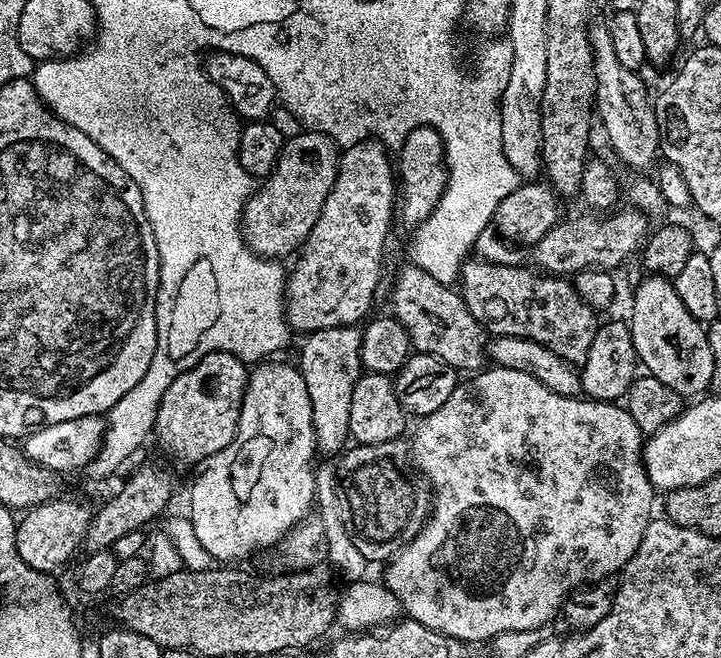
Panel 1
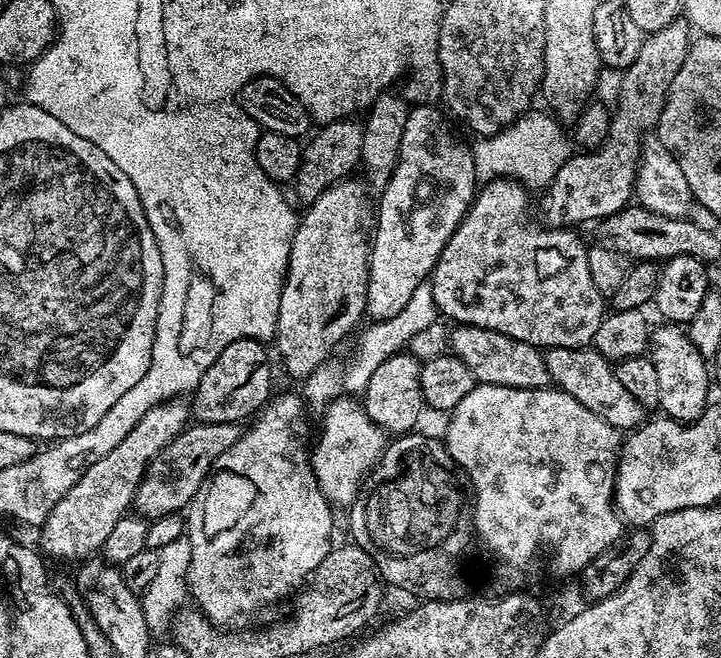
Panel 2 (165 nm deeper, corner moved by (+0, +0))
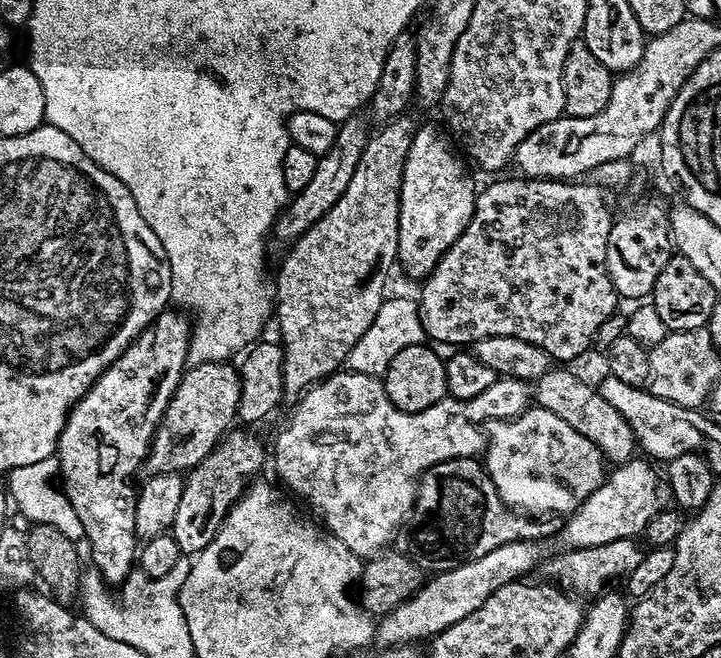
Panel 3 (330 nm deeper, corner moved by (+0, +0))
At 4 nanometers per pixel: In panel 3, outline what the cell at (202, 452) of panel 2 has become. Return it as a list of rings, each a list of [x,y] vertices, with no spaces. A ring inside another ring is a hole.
[[[401,114],[395,120],[388,121],[387,124],[377,127],[375,131],[369,135],[366,142],[366,150],[362,150],[362,158],[358,158],[358,166],[354,166],[354,176],[350,178],[350,184],[346,186],[346,192],[342,194],[334,206],[330,206],[330,210],[326,210],[324,214],[312,226],[300,235],[297,240],[291,241],[288,253],[284,256],[284,261],[280,264],[280,273],[277,274],[276,280],[274,276],[274,320],[280,323],[280,332],[284,335],[282,339],[282,347],[284,349],[284,365],[282,366],[282,374],[284,375],[284,396],[289,401],[295,402],[308,391],[314,384],[331,376],[347,361],[350,354],[350,346],[354,346],[354,342],[358,342],[358,338],[362,338],[362,334],[366,334],[366,330],[370,330],[370,322],[374,322],[374,314],[378,314],[382,303],[382,295],[384,284],[378,277],[372,276],[367,280],[367,276],[375,270],[379,264],[384,264],[387,260],[390,262],[396,260],[396,251],[398,250],[398,206],[400,205],[400,187],[402,186],[402,170],[406,162],[406,154],[410,150],[410,142],[414,138],[418,127],[417,121],[407,120],[407,115]]]

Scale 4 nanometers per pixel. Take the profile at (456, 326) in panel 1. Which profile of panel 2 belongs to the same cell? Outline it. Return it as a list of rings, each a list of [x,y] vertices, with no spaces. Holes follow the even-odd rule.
[[[456,326],[450,332],[450,352],[474,374],[477,384],[510,386],[511,388],[547,388],[550,381],[541,349],[518,342],[506,334],[478,326]]]

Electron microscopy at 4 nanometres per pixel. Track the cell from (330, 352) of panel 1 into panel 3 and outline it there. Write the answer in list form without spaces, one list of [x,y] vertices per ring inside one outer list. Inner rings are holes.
[[[421,123],[410,142],[410,150],[406,154],[406,162],[402,170],[396,260],[404,267],[405,274],[413,276],[416,282],[423,281],[425,276],[434,271],[436,263],[443,258],[446,250],[450,246],[454,246],[454,242],[460,237],[462,230],[466,230],[476,209],[478,184],[472,181],[472,176],[468,173],[469,165],[462,159],[461,153],[454,147],[453,141],[443,131],[441,132],[432,124]]]

